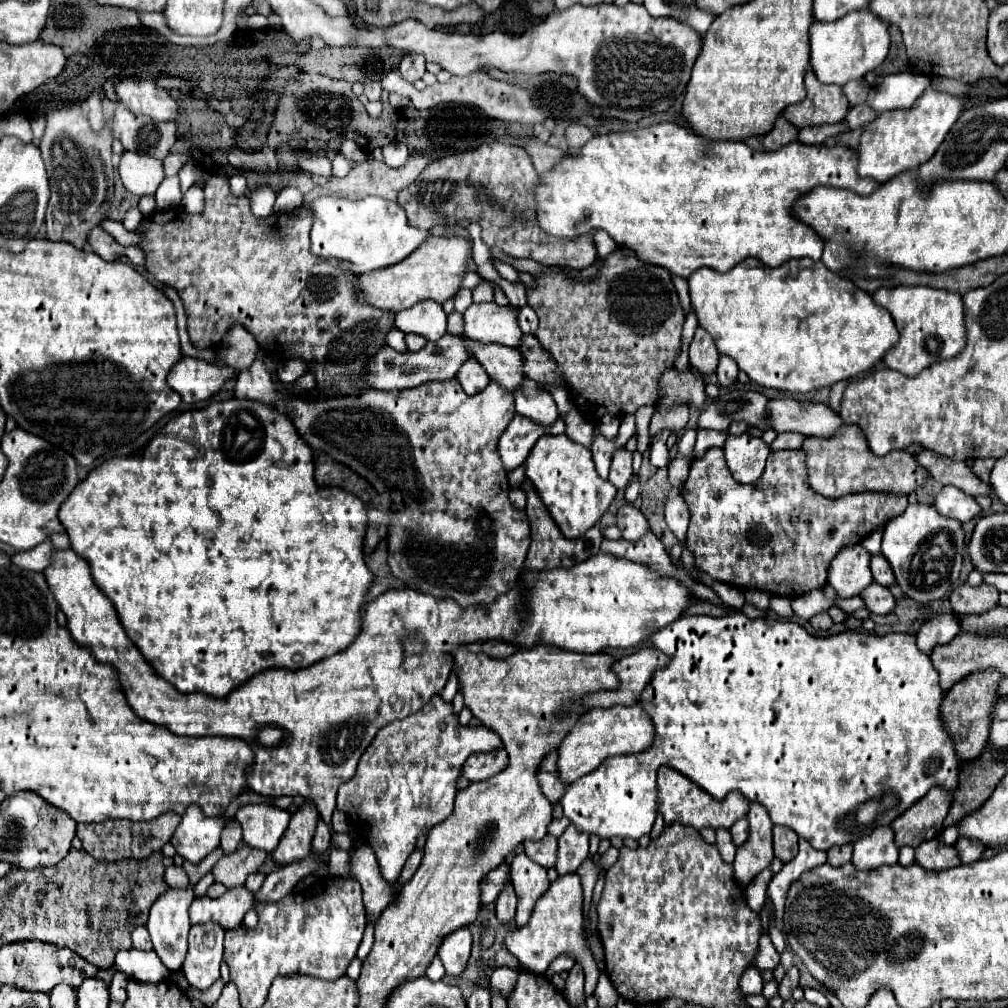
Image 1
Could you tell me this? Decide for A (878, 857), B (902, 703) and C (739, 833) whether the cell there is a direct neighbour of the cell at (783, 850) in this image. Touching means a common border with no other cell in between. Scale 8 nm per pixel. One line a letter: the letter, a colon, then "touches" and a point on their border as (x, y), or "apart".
A: apart
B: touches (788, 827)
C: apart

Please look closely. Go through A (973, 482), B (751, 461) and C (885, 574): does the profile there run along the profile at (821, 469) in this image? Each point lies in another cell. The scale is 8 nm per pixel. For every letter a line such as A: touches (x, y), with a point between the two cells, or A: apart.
A: touches (922, 465)
B: apart
C: apart

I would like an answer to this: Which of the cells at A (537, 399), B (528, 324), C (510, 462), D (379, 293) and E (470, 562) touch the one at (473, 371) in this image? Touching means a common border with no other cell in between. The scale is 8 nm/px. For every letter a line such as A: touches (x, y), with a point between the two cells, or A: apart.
A: apart
B: apart
C: apart
D: apart
E: touches (467, 392)

